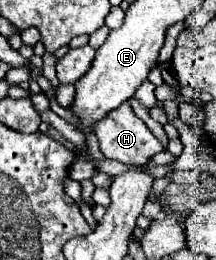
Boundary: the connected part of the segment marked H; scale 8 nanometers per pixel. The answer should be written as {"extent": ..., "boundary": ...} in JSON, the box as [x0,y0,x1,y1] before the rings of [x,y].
{"extent":[96,104,164,166],"boundary":[[[130,104],[118,106],[102,122],[98,122],[98,126],[96,126],[96,138],[100,142],[100,150],[102,150],[104,158],[118,160],[118,162],[128,164],[128,166],[146,166],[146,164],[150,164],[150,160],[152,160],[154,154],[158,154],[158,152],[164,150],[164,144],[132,112]]]}

